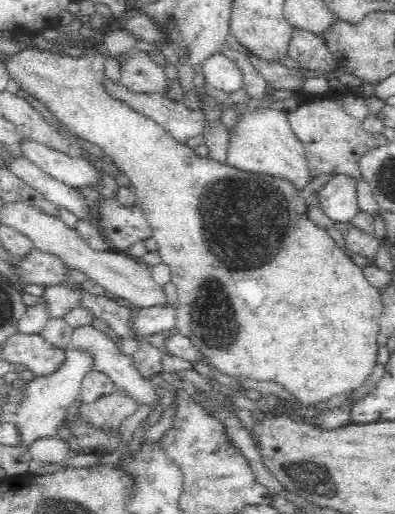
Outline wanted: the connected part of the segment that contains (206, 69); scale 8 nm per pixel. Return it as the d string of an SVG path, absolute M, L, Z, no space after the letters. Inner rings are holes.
M222 53L211 54L202 65L202 73L209 85L233 93L243 87L243 72L237 64Z

